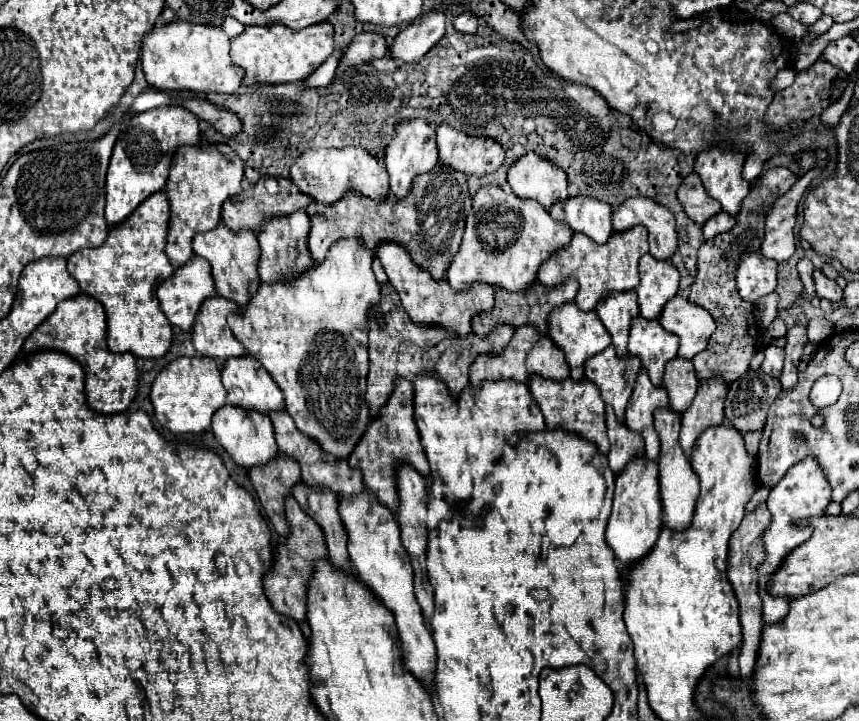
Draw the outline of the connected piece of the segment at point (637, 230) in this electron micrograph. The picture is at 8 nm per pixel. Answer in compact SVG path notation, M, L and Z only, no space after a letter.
M634 226L626 232L614 232L604 246L596 244L594 240L582 234L574 234L570 246L566 246L564 250L558 250L558 254L554 254L548 262L544 262L544 266L538 272L538 282L548 288L554 288L570 278L578 280L580 290L574 302L580 310L590 312L606 294L610 294L610 290L628 292L638 286L640 282L638 260L646 252L648 252L648 234L644 226Z

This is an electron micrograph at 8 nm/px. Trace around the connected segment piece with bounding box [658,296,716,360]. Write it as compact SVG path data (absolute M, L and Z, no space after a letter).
M674 296L666 302L658 320L666 332L680 338L678 356L688 360L706 348L710 334L716 330L712 316L702 306L696 306L682 296Z

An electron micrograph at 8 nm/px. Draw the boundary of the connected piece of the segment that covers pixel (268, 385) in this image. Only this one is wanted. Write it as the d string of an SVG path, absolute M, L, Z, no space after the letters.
M230 358L222 368L222 384L228 392L228 404L242 408L242 410L256 410L260 414L270 416L270 412L284 412L286 404L282 398L280 388L270 378L270 374L258 364L256 358Z

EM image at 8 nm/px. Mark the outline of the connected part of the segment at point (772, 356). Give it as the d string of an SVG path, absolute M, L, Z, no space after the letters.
M766 346L764 348L764 362L760 368L766 374L770 374L772 378L780 378L782 366L784 366L784 350L780 350L776 346Z

